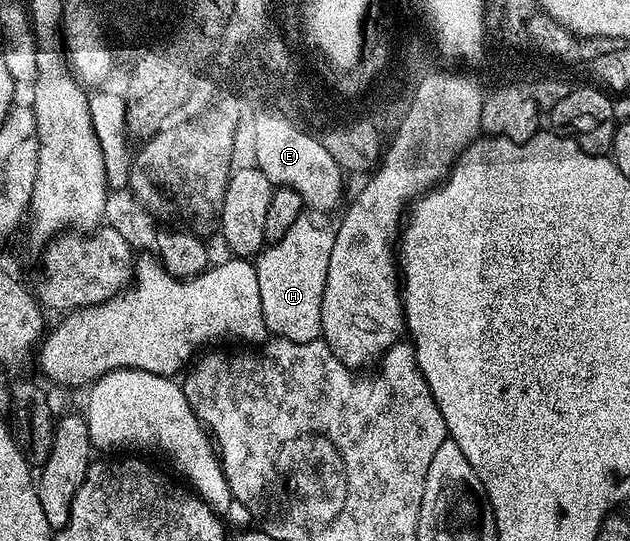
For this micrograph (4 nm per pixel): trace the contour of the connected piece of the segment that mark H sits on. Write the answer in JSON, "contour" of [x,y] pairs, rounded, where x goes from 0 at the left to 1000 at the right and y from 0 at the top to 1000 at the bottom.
{"contour":[[[481,394],[457,423],[451,438],[433,444],[432,453],[408,473],[403,495],[413,519],[413,564],[419,571],[422,610],[430,621],[471,634],[487,634],[511,617],[511,558],[514,556],[514,519],[521,512],[521,475],[527,475],[530,420],[516,420],[497,396]]]}

